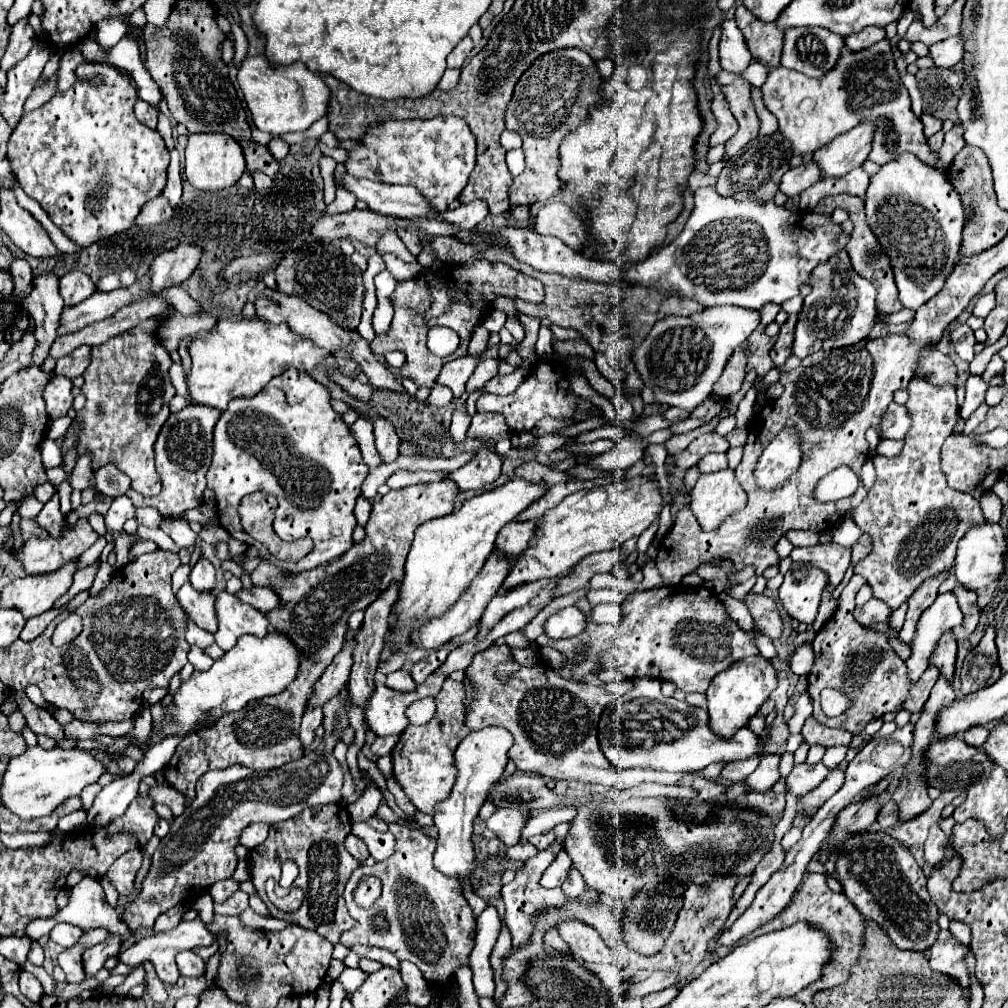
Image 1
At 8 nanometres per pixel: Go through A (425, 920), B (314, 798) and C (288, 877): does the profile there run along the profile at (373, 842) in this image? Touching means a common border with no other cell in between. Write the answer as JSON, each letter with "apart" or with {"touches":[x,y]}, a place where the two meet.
{"A":{"touches":[395,843]},"B":"apart","C":"apart"}

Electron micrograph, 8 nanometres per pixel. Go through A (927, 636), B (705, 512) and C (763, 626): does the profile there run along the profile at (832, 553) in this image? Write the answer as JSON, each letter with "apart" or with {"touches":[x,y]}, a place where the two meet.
{"A":"apart","B":"apart","C":"apart"}

